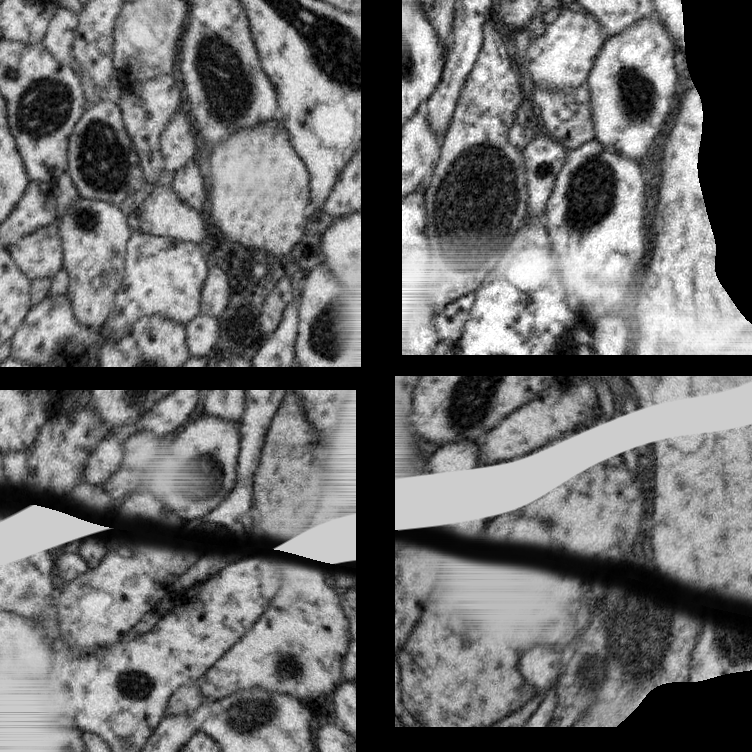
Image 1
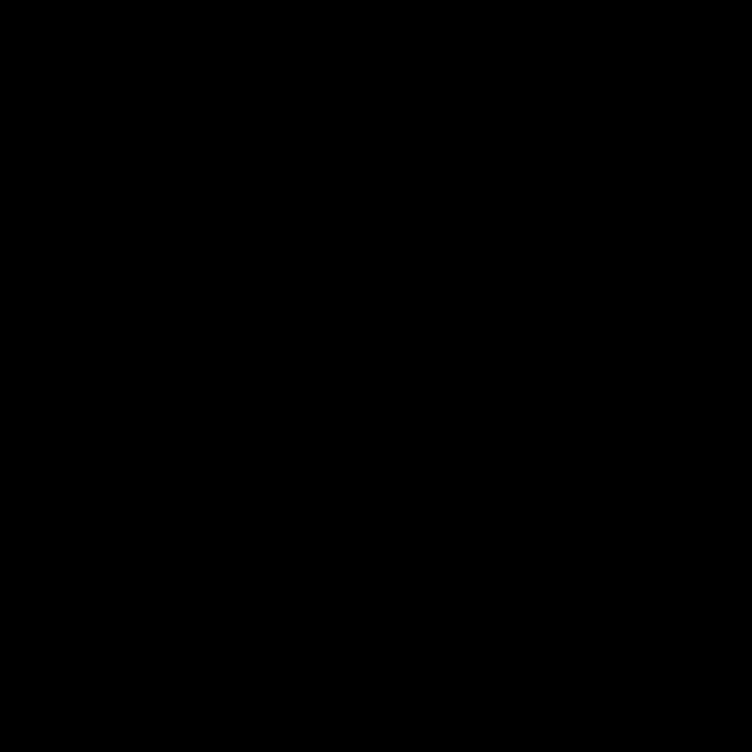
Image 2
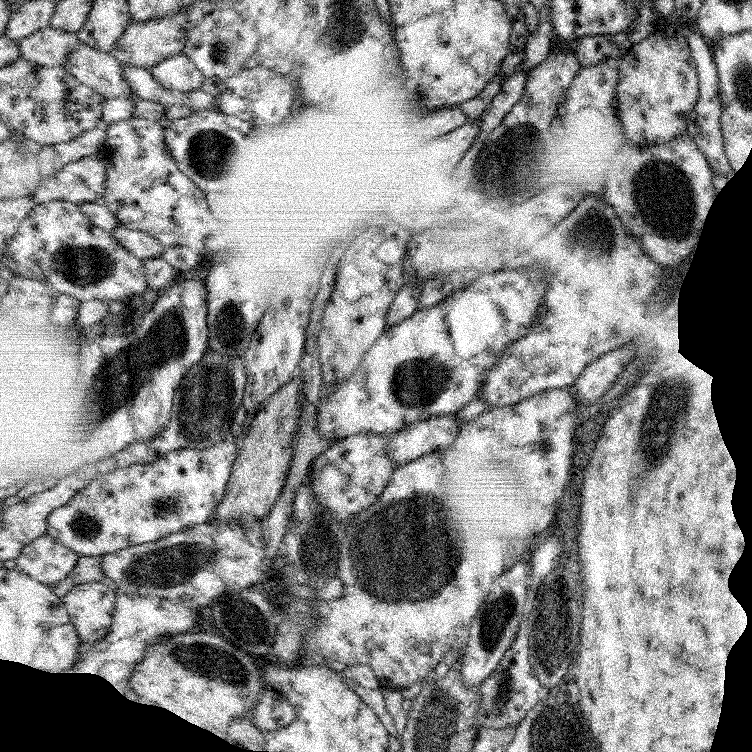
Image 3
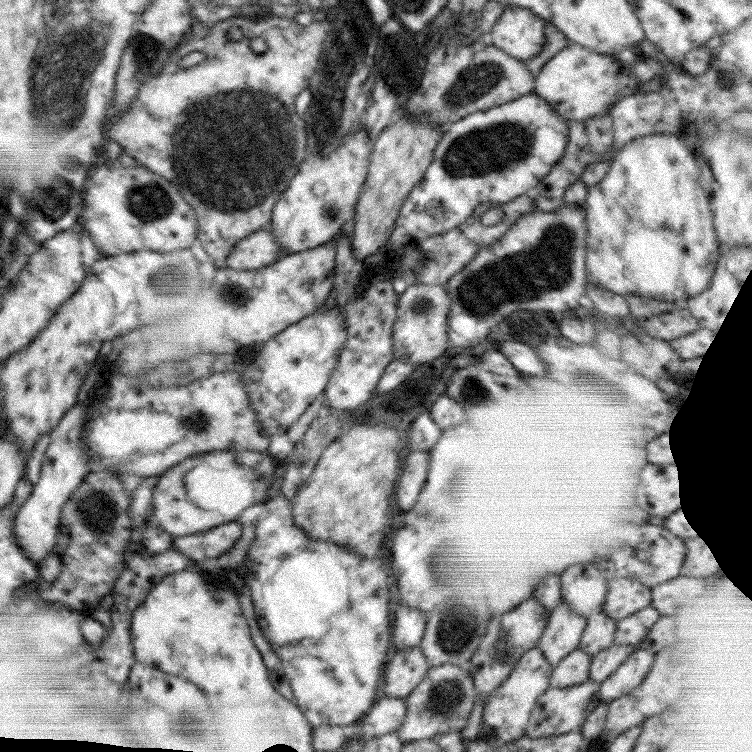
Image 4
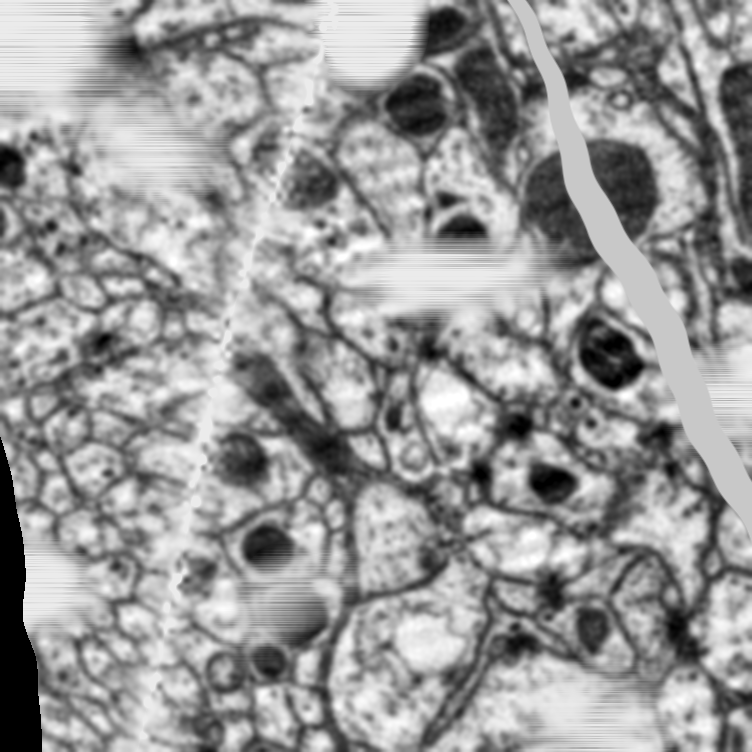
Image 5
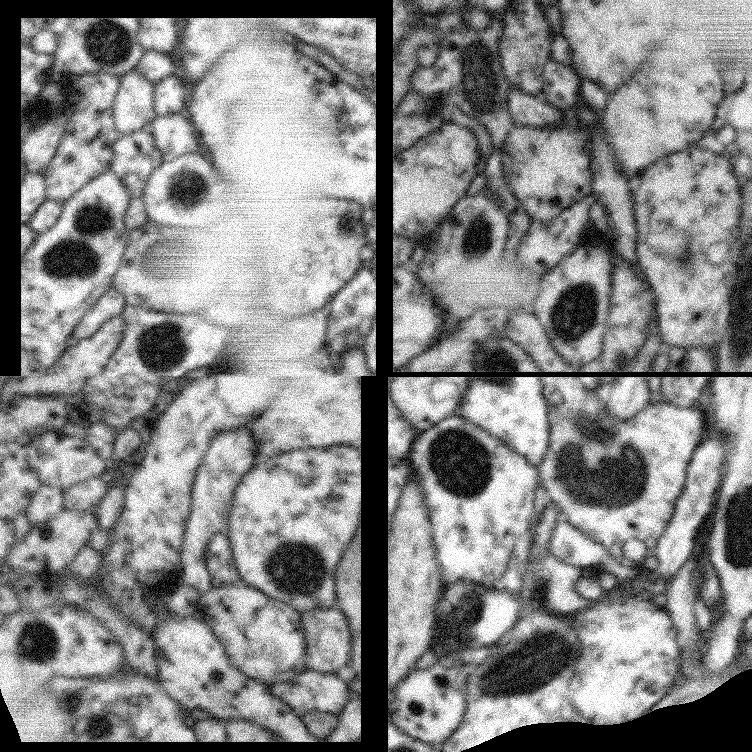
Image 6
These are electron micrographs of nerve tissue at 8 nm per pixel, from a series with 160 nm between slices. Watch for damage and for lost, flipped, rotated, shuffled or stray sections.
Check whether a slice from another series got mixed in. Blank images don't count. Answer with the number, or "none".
none

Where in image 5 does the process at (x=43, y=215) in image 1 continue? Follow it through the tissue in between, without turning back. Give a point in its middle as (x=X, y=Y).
(x=228, y=690)

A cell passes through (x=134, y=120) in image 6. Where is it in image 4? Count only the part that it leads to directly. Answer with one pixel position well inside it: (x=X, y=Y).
(x=442, y=704)

